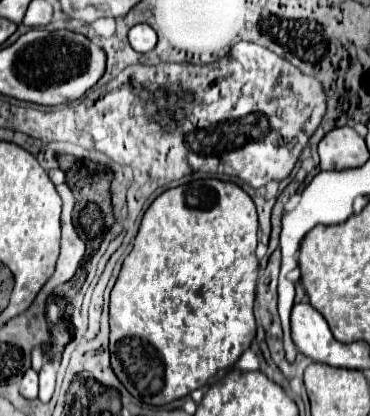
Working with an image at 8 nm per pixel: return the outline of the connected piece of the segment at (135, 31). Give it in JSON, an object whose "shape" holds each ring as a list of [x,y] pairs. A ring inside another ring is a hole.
{"shape":[[[144,23],[142,25],[134,25],[130,29],[130,33],[128,33],[128,39],[130,39],[132,49],[138,51],[138,53],[152,51],[156,47],[156,41],[158,41],[154,29],[150,25],[144,25]]]}

